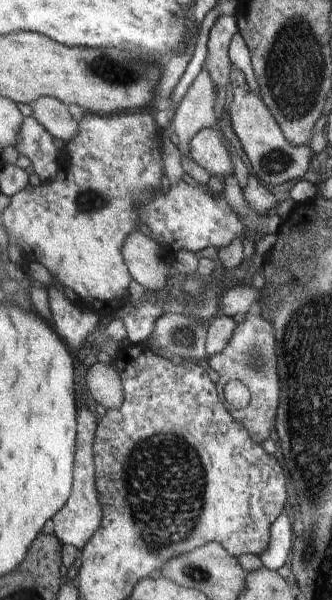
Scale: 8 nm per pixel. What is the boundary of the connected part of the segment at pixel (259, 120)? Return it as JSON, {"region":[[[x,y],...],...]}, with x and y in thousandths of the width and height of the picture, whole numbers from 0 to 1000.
{"region":[[[690,103],[690,140],[699,147],[699,170],[684,177],[693,210],[717,230],[729,252],[759,275],[762,290],[792,305],[837,310],[873,300],[910,295],[934,278],[934,232],[910,243],[880,243],[855,230],[849,217],[825,203],[813,187],[795,178],[777,158],[762,157],[732,122]]]}

